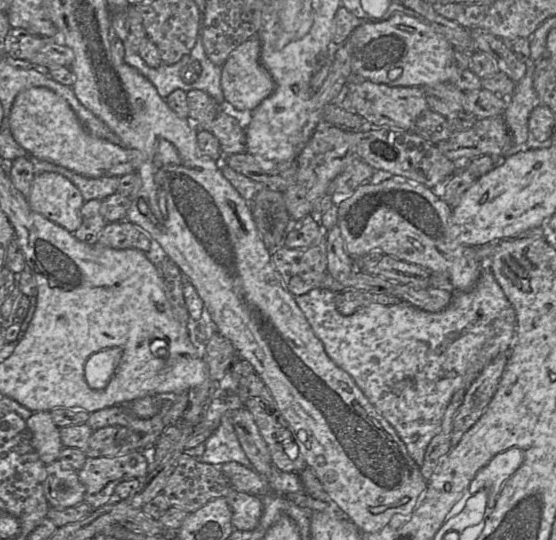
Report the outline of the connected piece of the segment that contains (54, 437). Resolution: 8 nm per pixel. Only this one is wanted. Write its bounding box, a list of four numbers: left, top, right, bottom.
[26,411,63,465]

